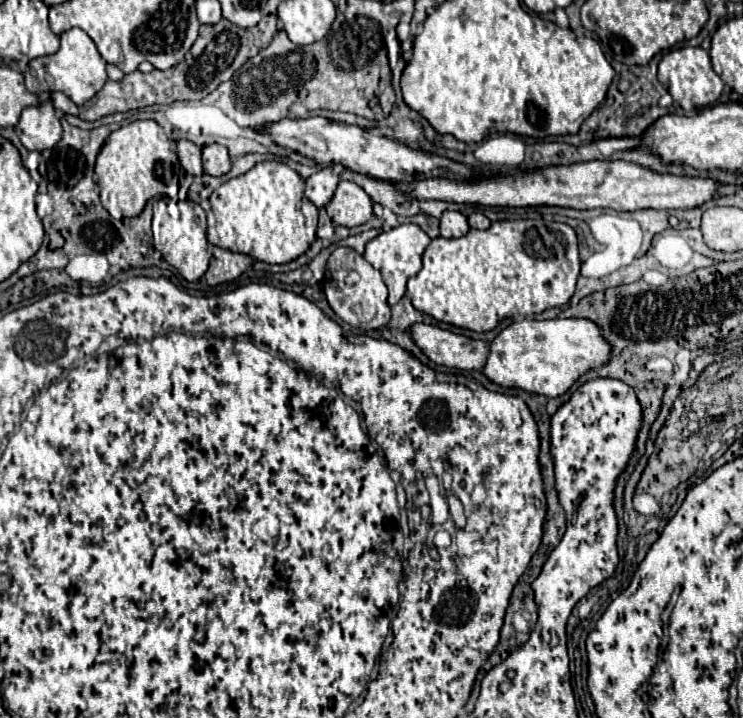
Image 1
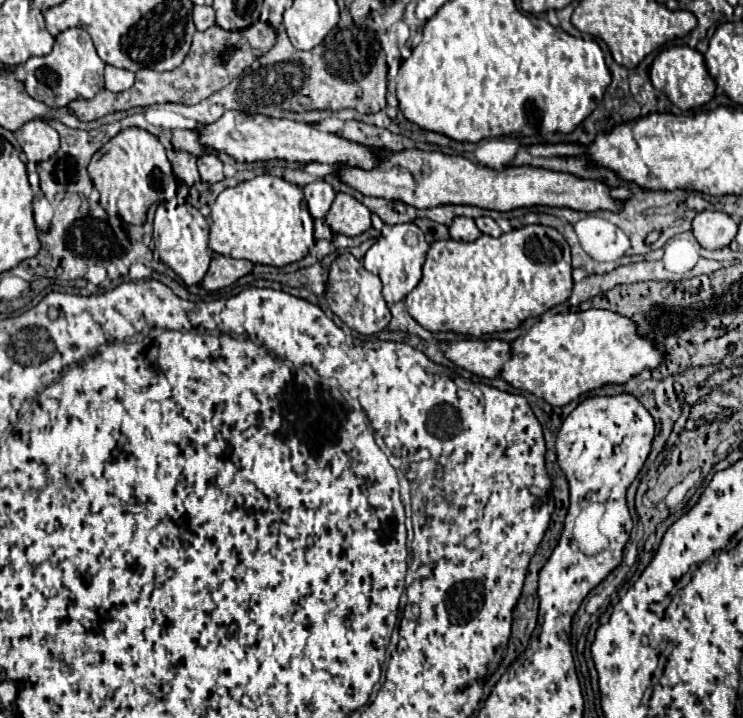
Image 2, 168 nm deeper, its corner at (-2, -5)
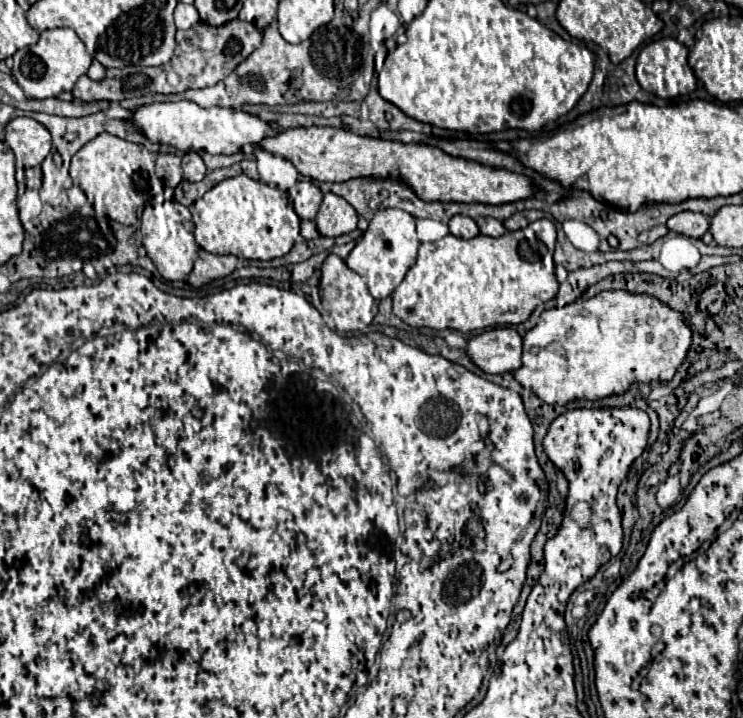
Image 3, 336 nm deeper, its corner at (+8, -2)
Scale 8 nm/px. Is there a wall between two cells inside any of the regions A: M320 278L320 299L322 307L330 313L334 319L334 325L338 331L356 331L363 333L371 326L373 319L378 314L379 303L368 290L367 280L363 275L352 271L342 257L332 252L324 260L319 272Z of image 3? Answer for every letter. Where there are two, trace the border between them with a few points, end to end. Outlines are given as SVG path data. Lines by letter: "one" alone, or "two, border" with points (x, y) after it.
A: one

